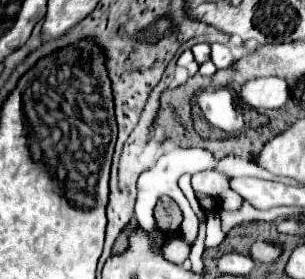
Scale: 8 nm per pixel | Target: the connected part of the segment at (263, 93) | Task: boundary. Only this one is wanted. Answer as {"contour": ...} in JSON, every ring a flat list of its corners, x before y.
{"contour":[[254,78,242,86,240,102,254,108,278,109,286,102,286,90,282,78]]}

